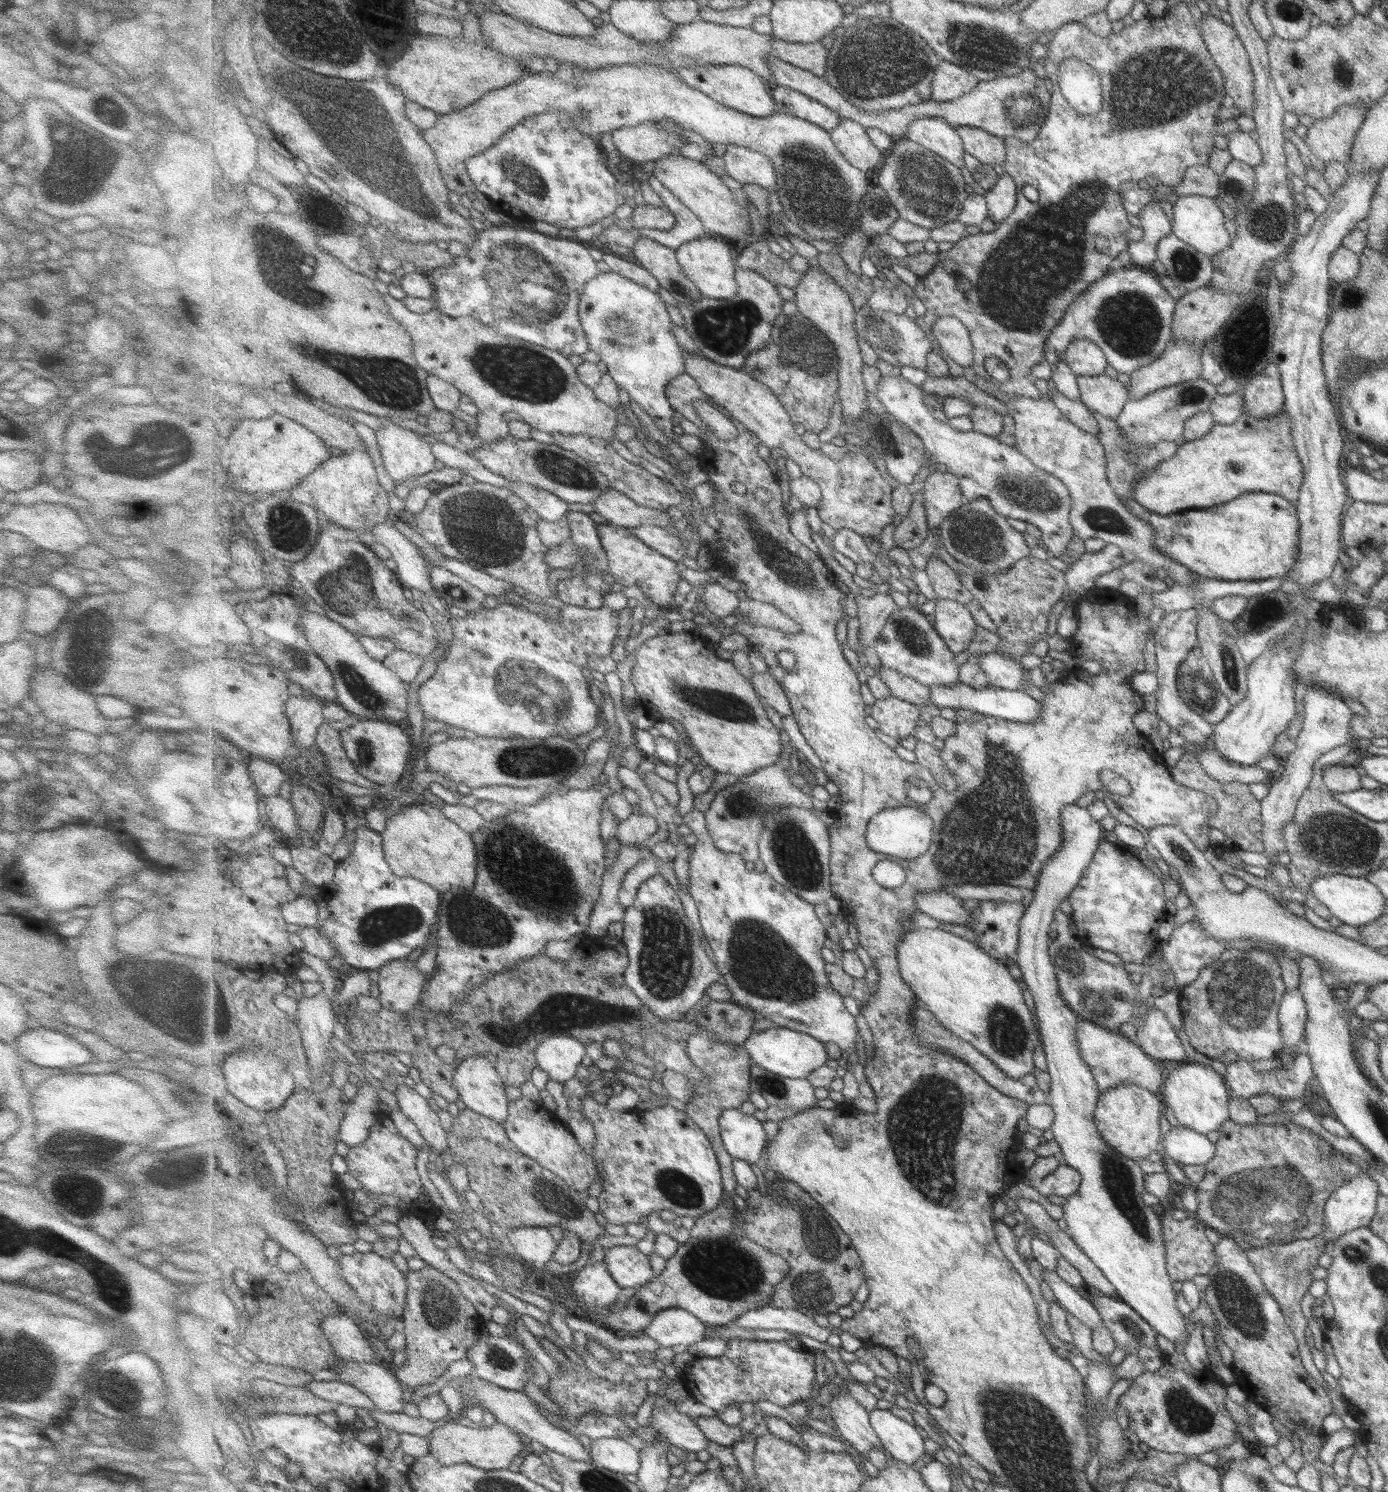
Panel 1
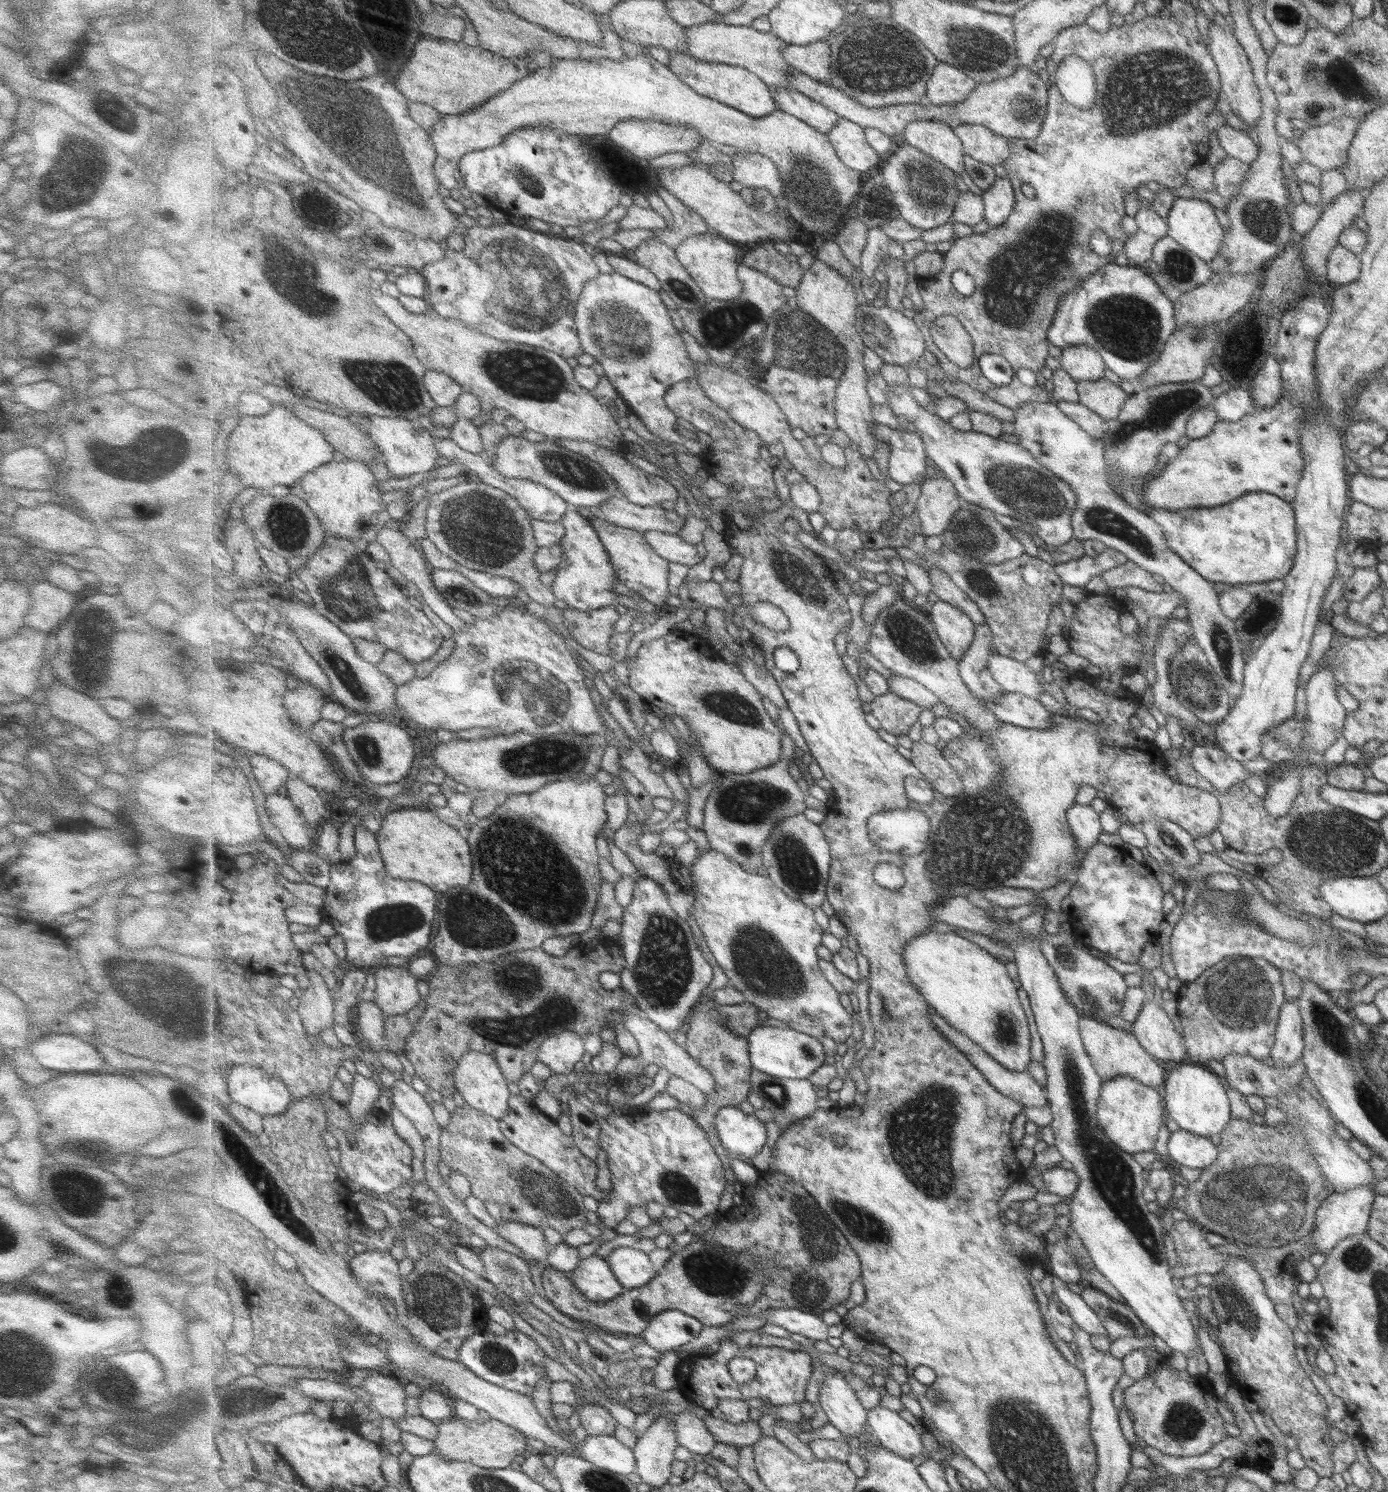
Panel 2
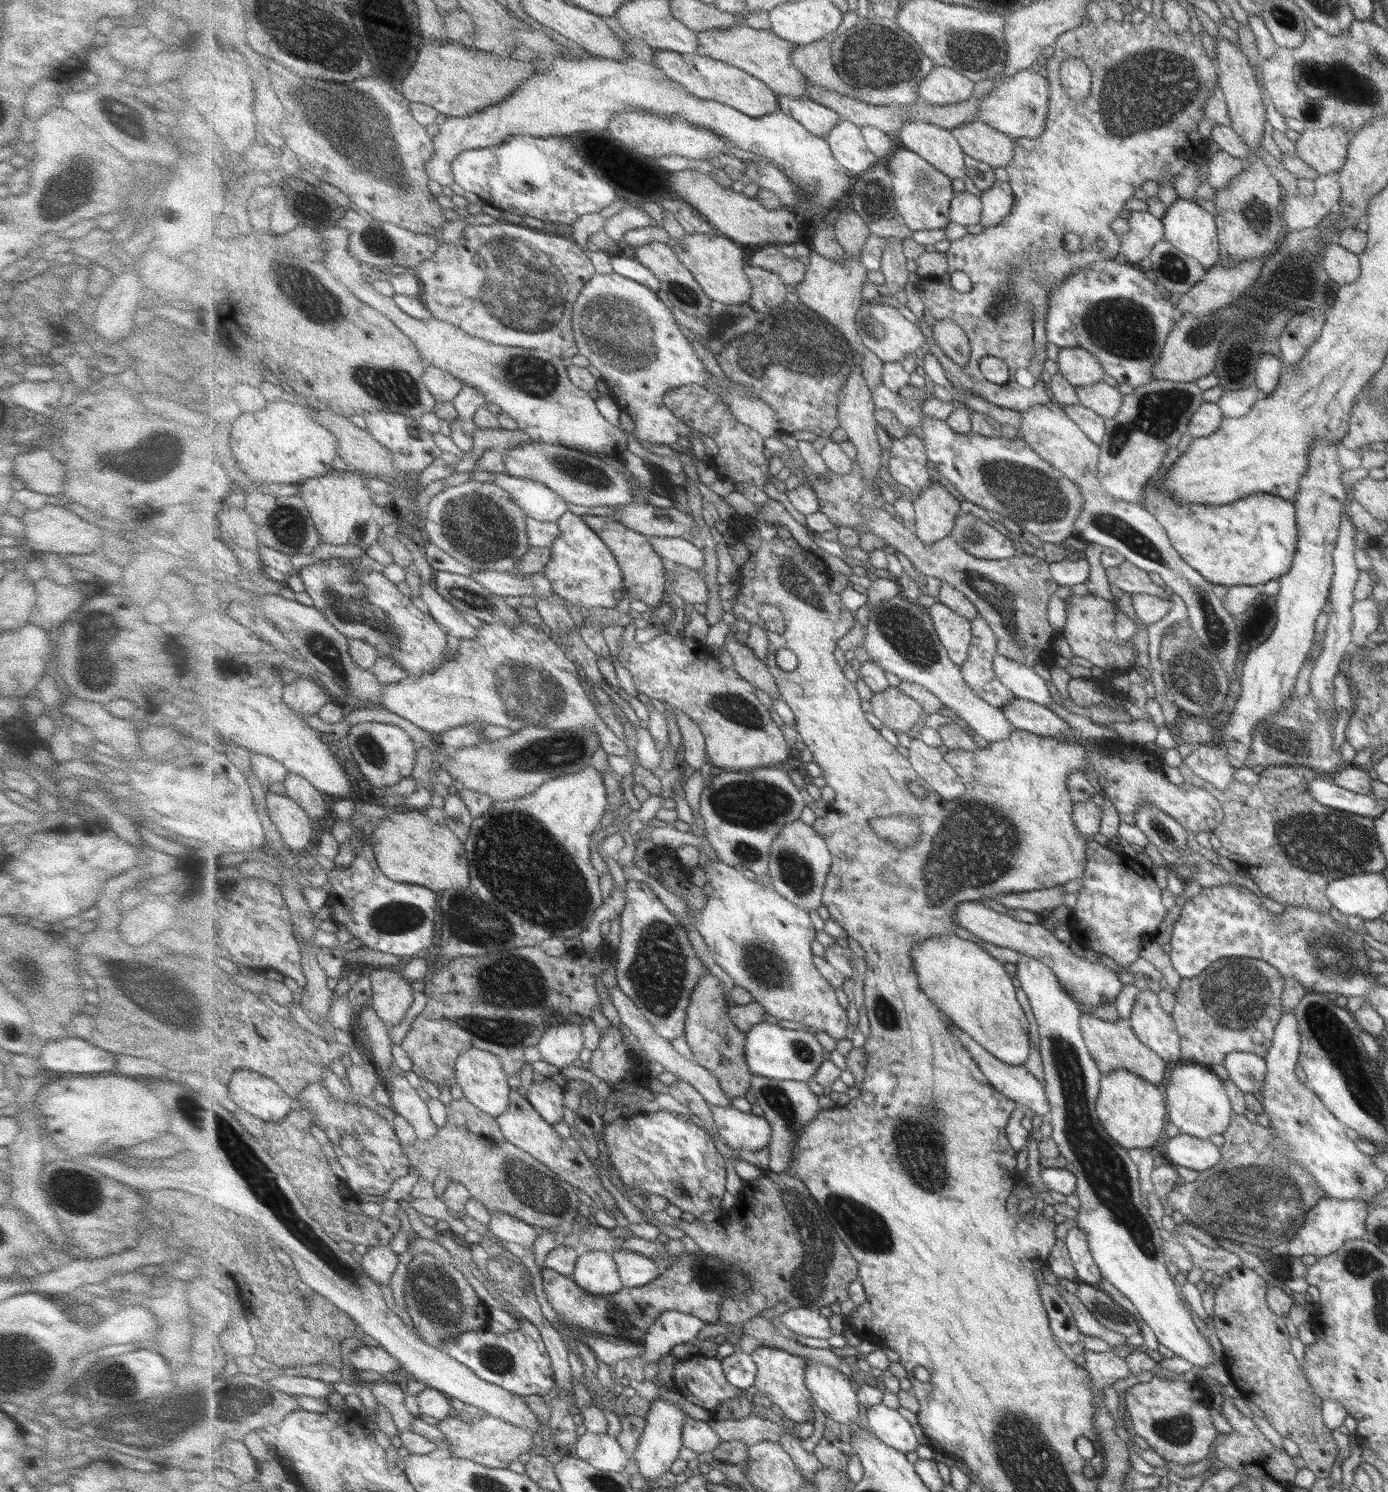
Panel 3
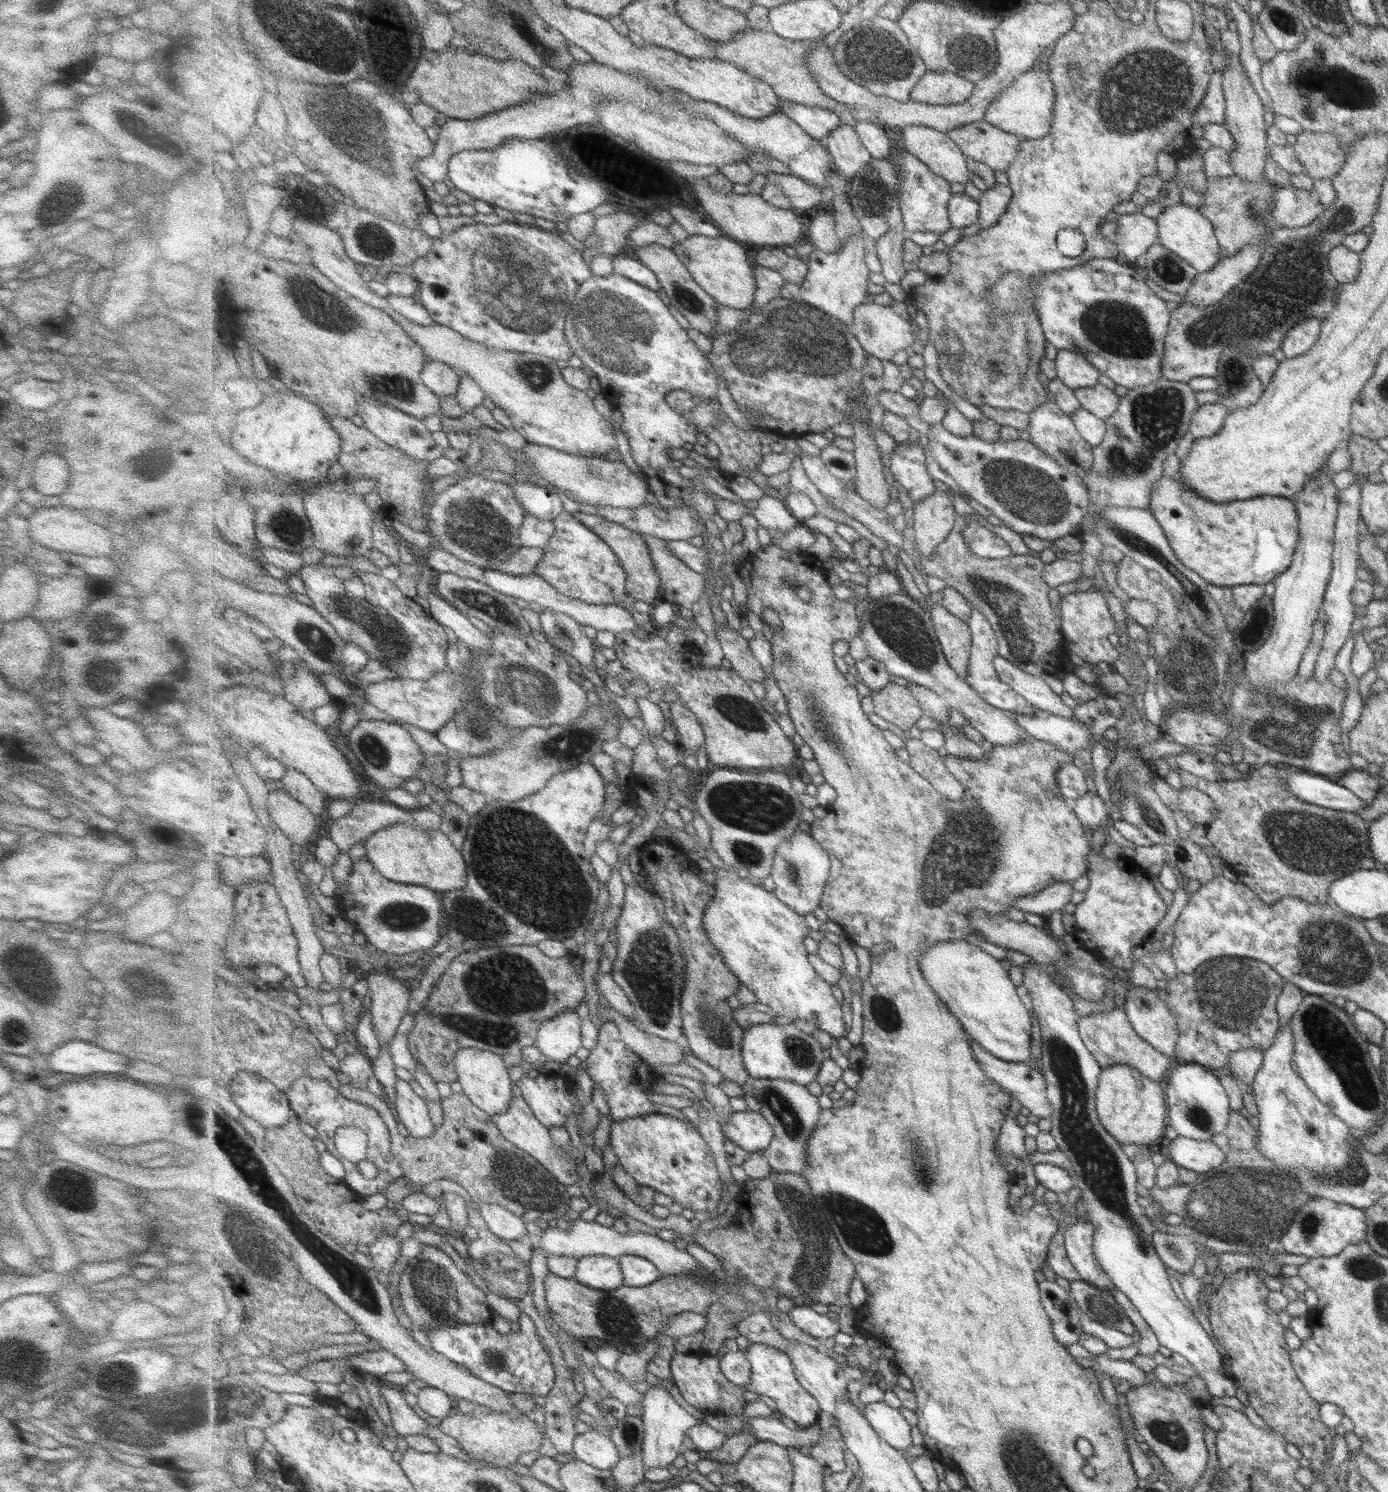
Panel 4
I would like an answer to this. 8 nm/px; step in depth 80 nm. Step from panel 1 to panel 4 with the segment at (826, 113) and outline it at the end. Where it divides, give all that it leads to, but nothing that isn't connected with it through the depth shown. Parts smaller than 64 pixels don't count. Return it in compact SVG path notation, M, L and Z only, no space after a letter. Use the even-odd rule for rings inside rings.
M781 101L781 112L798 123L810 136L824 141L842 126L842 119L835 111L802 105L791 101Z

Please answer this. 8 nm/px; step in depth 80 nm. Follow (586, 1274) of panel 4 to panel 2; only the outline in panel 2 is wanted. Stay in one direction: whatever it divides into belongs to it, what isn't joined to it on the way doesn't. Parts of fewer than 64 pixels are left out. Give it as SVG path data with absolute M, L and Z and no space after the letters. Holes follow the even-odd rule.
M591 1255L580 1261L572 1272L571 1279L591 1302L603 1303L615 1300L625 1293L626 1289L615 1276L607 1257Z

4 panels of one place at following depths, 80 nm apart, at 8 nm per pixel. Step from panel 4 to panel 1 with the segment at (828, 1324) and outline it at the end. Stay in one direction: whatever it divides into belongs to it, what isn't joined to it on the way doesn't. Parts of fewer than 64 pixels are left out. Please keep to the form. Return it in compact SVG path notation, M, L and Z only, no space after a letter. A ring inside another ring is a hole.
M771 1304L746 1312L732 1324L745 1330L787 1330L797 1335L807 1335L818 1342L827 1342L831 1334L829 1328L819 1326L814 1318L803 1312L794 1308L777 1308Z

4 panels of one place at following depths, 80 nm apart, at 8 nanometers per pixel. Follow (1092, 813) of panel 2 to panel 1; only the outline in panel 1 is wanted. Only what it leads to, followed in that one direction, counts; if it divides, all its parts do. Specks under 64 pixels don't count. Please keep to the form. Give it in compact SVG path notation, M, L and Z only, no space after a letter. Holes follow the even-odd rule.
M1076 803L1067 805L1066 808L1062 810L1062 827L1062 847L1058 850L1057 853L1054 854L1054 857L1050 858L1050 861L1046 862L1046 865L1043 867L1042 873L1039 875L1037 888L1035 888L1034 890L1032 903L1026 908L1026 916L1024 916L1022 922L1020 922L1018 968L1022 972L1022 979L1026 983L1027 989L1029 989L1033 993L1036 1002L1036 1008L1033 1011L1035 1016L1038 1018L1038 1029L1040 1030L1040 1035L1042 1036L1042 1044L1044 1047L1044 1051L1046 1052L1048 1062L1047 1073L1051 1078L1051 1086L1049 1094L1047 1095L1047 1103L1053 1108L1055 1112L1054 1124L1051 1130L1054 1134L1055 1142L1057 1142L1060 1146L1061 1153L1063 1155L1066 1165L1075 1167L1082 1174L1082 1185L1079 1187L1078 1192L1066 1199L1064 1205L1062 1205L1062 1208L1064 1209L1063 1218L1066 1224L1066 1228L1064 1229L1067 1234L1069 1234L1069 1236L1071 1236L1071 1238L1073 1238L1073 1240L1081 1247L1081 1250L1083 1250L1083 1252L1087 1254L1087 1256L1097 1265L1097 1268L1100 1268L1103 1271L1103 1274L1111 1283L1111 1287L1114 1290L1115 1296L1116 1298L1118 1298L1118 1300L1121 1300L1125 1304L1127 1304L1127 1306L1130 1306L1147 1324L1149 1324L1149 1326L1151 1326L1151 1328L1153 1328L1156 1334L1161 1334L1161 1336L1164 1336L1165 1338L1167 1338L1167 1340L1171 1340L1171 1342L1173 1343L1177 1341L1186 1342L1186 1335L1187 1333L1189 1333L1190 1324L1183 1323L1183 1317L1185 1316L1179 1313L1177 1307L1175 1307L1175 1292L1171 1289L1172 1282L1170 1281L1169 1274L1165 1274L1166 1264L1163 1264L1163 1260L1165 1260L1166 1252L1163 1252L1164 1239L1161 1236L1162 1228L1159 1228L1159 1226L1162 1226L1162 1224L1159 1224L1159 1218L1157 1218L1157 1216L1155 1216L1155 1214L1153 1214L1153 1212L1151 1212L1151 1210L1147 1208L1147 1205L1144 1202L1141 1202L1142 1196L1139 1196L1141 1192L1145 1192L1144 1174L1143 1172L1141 1172L1141 1170L1139 1170L1139 1166L1137 1166L1137 1161L1128 1160L1127 1158L1115 1153L1115 1151L1113 1151L1111 1147L1107 1147L1107 1143L1105 1143L1105 1140L1103 1140L1103 1136L1099 1136L1099 1134L1097 1133L1098 1127L1095 1121L1095 1112L1098 1109L1101 1091L1099 1091L1099 1084L1097 1083L1097 1080L1095 1080L1095 1075L1093 1075L1093 1071L1090 1070L1090 1066L1087 1066L1087 1063L1083 1060L1082 1051L1079 1048L1077 1029L1079 1021L1081 1019L1079 1018L1078 1014L1075 1014L1075 1011L1066 1003L1066 1000L1061 997L1061 994L1059 994L1059 984L1057 984L1057 967L1050 955L1052 938L1049 937L1049 932L1051 932L1052 927L1054 927L1055 912L1057 912L1057 908L1059 908L1059 906L1061 906L1061 904L1063 904L1065 900L1068 900L1070 894L1073 893L1073 891L1075 891L1077 887L1079 887L1079 883L1081 883L1081 878L1083 878L1084 874L1086 874L1086 870L1090 868L1090 864L1094 861L1095 853L1098 852L1100 844L1104 840L1102 838L1102 827L1096 821L1096 818L1094 818L1094 816L1091 816L1090 810L1087 810L1086 807L1083 806L1077 806Z

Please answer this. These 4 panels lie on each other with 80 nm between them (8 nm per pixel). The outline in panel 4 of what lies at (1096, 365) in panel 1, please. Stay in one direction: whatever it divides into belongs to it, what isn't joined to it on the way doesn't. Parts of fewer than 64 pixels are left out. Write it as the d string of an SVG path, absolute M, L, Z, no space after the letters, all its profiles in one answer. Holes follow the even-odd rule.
M1059 350L1054 364L1057 376L1073 390L1093 388L1102 375L1086 356L1070 350Z

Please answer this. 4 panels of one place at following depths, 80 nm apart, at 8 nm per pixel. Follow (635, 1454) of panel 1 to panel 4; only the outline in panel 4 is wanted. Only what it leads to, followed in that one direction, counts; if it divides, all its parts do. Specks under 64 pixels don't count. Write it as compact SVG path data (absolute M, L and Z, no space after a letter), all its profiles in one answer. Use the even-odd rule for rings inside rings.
M589 1429L578 1434L574 1442L575 1459L598 1467L599 1470L612 1470L620 1461L620 1450L609 1433Z

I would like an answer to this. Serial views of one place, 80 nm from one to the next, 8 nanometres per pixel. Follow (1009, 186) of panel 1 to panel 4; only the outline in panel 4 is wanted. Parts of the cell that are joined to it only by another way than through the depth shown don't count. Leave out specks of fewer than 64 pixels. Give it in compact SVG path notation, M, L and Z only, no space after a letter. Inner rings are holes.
M997 184L994 188L983 192L979 199L978 226L980 229L987 229L997 225L999 219L1006 213L1012 199L1012 189L1001 184Z

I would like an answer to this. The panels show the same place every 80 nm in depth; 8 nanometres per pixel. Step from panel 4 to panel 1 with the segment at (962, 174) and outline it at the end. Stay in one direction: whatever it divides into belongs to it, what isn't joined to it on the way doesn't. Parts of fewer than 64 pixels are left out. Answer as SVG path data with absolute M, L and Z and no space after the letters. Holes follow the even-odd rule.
M919 118L907 128L905 138L925 146L959 168L966 168L966 150L962 138L945 119Z

